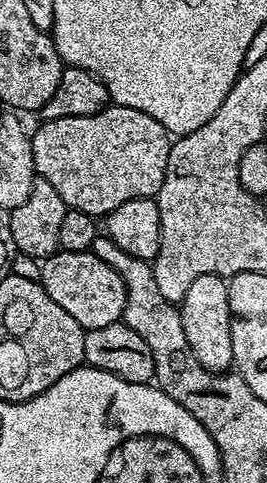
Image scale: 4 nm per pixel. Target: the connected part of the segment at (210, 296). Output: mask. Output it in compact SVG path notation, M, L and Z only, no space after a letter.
M220 275L197 278L187 288L187 293L180 301L179 310L183 321L183 334L187 337L187 345L191 345L191 353L195 353L195 361L199 361L199 365L203 365L203 369L208 371L228 372L234 366L228 282Z

